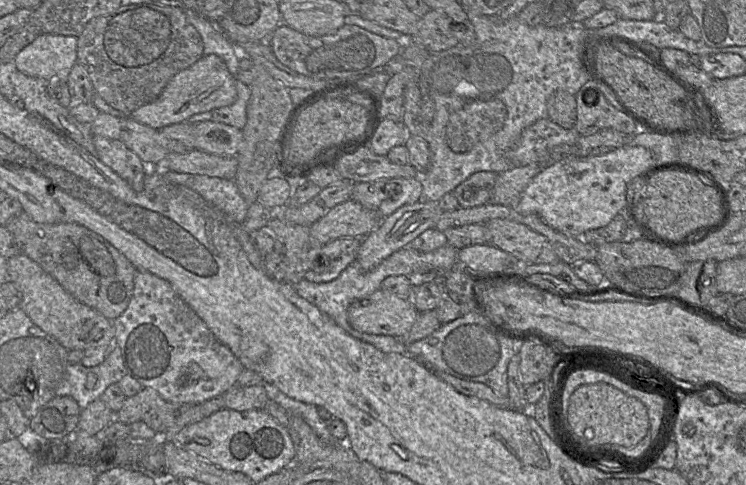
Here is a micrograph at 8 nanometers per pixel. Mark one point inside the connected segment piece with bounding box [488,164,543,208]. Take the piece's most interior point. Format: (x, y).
(509, 186)

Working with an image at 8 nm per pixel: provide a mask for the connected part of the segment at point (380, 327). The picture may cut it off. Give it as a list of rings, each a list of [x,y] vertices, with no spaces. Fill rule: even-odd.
[[[384,290],[351,303],[347,310],[349,324],[370,335],[402,338],[413,326],[419,312],[405,298]]]

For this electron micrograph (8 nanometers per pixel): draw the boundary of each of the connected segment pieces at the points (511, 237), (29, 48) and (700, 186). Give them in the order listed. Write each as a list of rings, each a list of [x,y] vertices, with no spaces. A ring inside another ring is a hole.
[[[496,218],[484,225],[490,233],[490,243],[512,254],[521,265],[559,261],[549,240],[524,224]]]
[[[39,35],[16,55],[13,63],[25,75],[66,81],[77,63],[77,37]]]
[[[656,168],[648,171],[635,189],[630,189],[633,198],[631,211],[633,216],[649,230],[668,239],[681,239],[697,227],[717,222],[721,216],[720,195],[708,182],[694,174]]]

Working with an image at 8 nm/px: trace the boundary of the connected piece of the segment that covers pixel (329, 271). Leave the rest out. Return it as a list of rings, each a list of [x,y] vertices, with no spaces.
[[[340,238],[321,247],[311,247],[305,258],[307,281],[327,283],[337,279],[352,264],[363,238]]]

